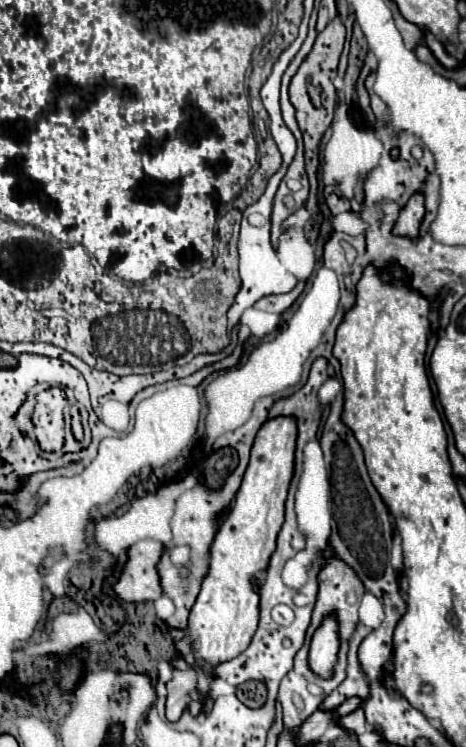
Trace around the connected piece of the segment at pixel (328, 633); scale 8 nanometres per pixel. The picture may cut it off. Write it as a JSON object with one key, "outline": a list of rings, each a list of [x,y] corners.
{"outline":[[[327,615],[323,619],[323,627],[313,633],[309,643],[309,667],[319,675],[321,679],[331,679],[333,669],[337,665],[337,653],[339,653],[339,621],[337,615]]]}

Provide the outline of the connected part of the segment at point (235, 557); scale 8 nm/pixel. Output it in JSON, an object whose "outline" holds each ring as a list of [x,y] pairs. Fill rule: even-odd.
{"outline":[[[273,417],[263,423],[259,429],[259,435],[255,437],[251,459],[243,477],[243,483],[237,491],[235,505],[227,513],[221,529],[215,535],[215,541],[211,545],[211,559],[209,559],[209,571],[207,577],[201,583],[201,591],[197,595],[197,601],[189,615],[189,641],[195,657],[203,657],[203,661],[195,661],[193,667],[187,671],[173,671],[173,679],[167,683],[167,719],[177,721],[183,713],[183,709],[189,703],[189,689],[197,689],[197,675],[205,669],[215,667],[221,661],[229,661],[237,657],[241,651],[245,651],[257,631],[259,623],[259,573],[269,567],[269,559],[277,547],[277,535],[283,525],[283,505],[287,499],[289,483],[293,477],[295,467],[295,447],[297,447],[297,419],[295,417]]]}

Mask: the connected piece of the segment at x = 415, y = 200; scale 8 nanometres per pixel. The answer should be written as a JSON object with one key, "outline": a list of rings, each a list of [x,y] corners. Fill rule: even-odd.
{"outline":[[[419,191],[415,195],[411,195],[409,203],[403,207],[403,211],[393,227],[393,235],[411,235],[411,239],[419,237],[419,227],[425,217],[423,203],[425,203],[425,199],[423,199],[423,195],[419,195]]]}

